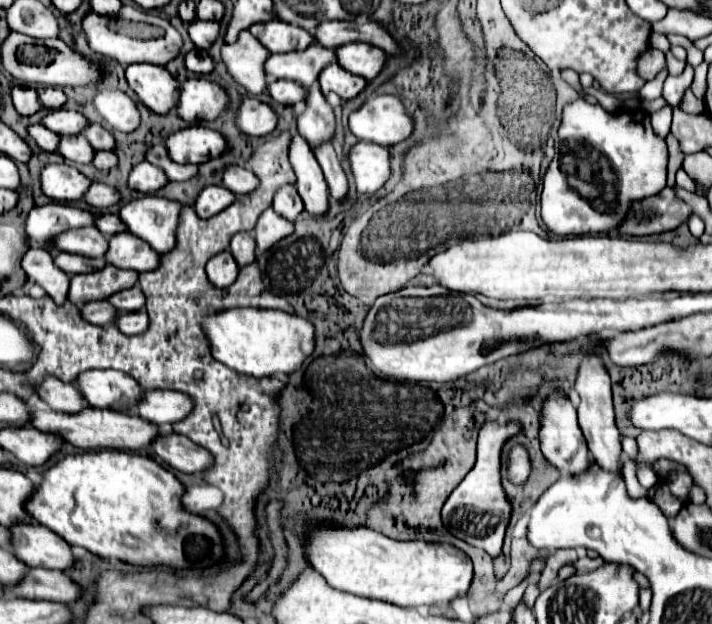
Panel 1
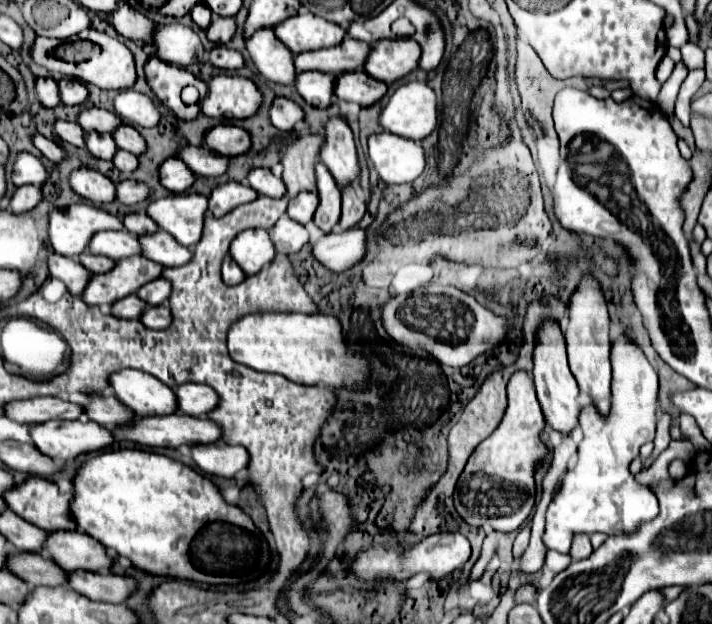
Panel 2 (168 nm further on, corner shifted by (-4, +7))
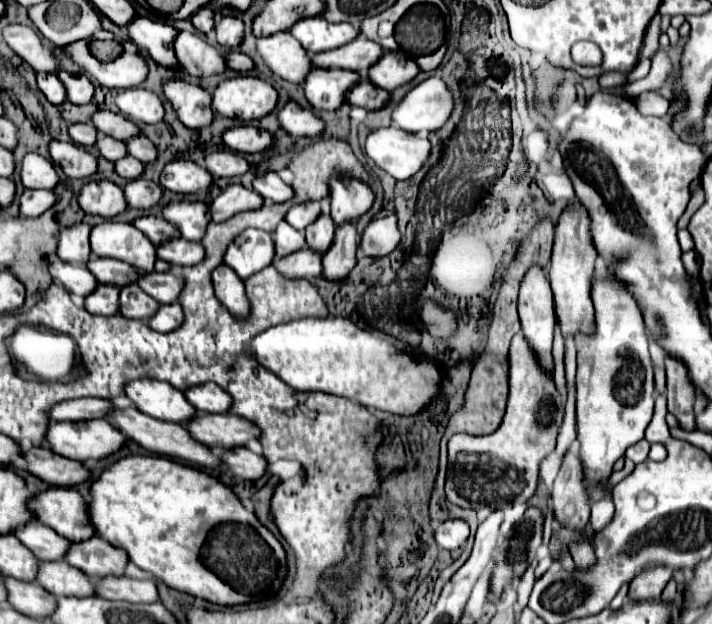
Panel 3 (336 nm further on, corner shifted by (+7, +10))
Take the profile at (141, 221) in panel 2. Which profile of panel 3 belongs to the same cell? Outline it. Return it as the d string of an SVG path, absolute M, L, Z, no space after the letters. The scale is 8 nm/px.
M156 215L136 219L134 227L138 227L156 245L160 245L160 241L168 241L168 237L178 237L176 225L168 225L164 217L156 217Z

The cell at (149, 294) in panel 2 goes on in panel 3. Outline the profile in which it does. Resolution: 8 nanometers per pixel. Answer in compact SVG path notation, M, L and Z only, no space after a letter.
M154 271L144 275L138 281L138 285L148 295L152 295L158 303L176 303L180 297L180 289L184 289L184 279L174 271L168 271L168 273Z

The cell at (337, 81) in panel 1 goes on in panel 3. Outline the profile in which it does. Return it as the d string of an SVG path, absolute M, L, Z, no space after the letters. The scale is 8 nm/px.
M362 81L360 85L356 85L350 93L348 93L348 103L364 107L368 111L378 111L382 109L388 101L390 101L390 93L372 85L370 81Z

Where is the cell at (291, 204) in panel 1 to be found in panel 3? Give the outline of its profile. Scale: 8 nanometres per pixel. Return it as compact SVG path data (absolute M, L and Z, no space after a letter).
M308 201L308 203L300 203L300 205L292 205L292 209L286 215L286 221L298 229L300 233L312 223L316 221L316 217L320 217L322 207L318 201Z

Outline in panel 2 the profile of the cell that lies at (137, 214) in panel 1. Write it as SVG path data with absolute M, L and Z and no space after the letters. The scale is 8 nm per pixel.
M169 194L147 206L147 216L187 248L199 242L205 212L207 198L201 194Z

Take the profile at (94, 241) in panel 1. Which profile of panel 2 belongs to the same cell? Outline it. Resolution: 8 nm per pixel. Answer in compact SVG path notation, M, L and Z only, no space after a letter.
M129 230L119 232L97 232L89 242L89 252L107 256L111 260L121 260L139 254L139 242Z

